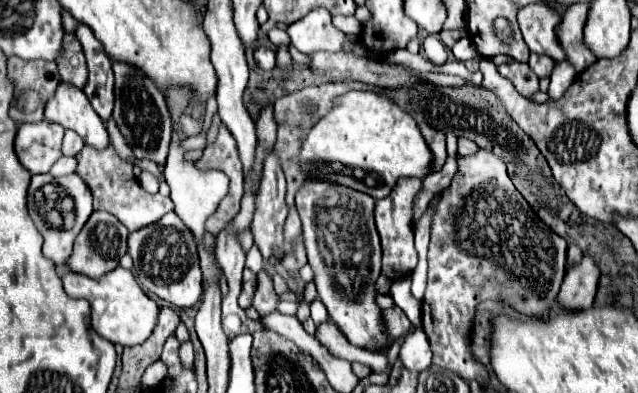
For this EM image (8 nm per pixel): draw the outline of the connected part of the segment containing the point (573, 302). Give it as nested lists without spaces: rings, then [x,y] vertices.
[[[582,258],[580,264],[568,268],[558,294],[558,306],[566,312],[586,310],[594,302],[598,284],[598,268],[588,258]]]

